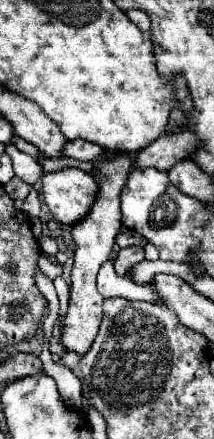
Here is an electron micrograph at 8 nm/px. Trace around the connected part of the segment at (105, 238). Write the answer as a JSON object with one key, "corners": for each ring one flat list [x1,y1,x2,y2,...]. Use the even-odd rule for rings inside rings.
{"corners":[[113,154,113,158,101,158,101,160,95,160,93,164,99,168,93,174,95,180,99,180,99,196,97,196,91,212,85,216,85,220,71,226,71,234,77,244,77,250,75,250,75,264,73,264,73,274,71,274,69,312,67,312,67,318,63,320,63,336,61,336,63,346,69,352,75,352,81,356,91,348,91,344,99,332,101,318,103,318,103,310,101,310,103,296,97,292,95,280,97,280,99,268,103,266,103,262,109,258,109,254,113,250,115,236,119,234,119,228,121,228,119,192,131,172,131,160,125,154]]}

